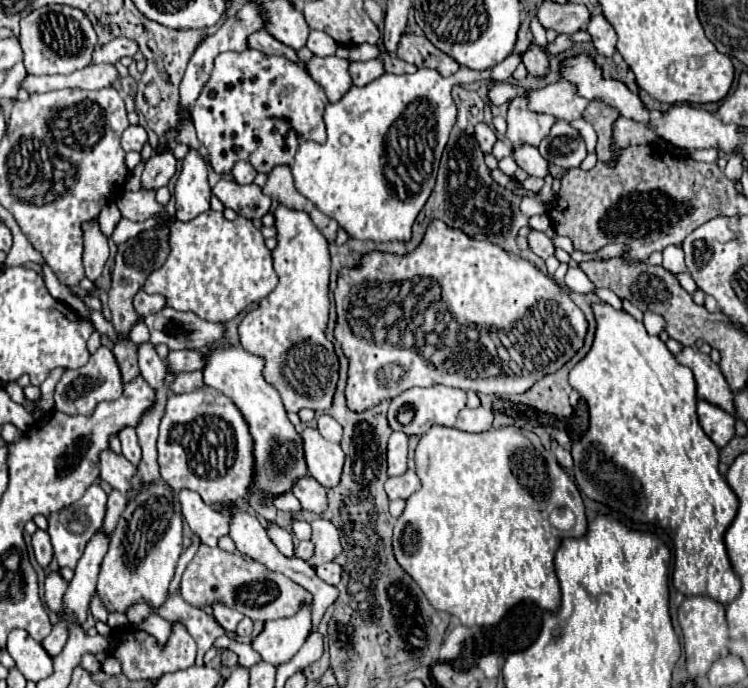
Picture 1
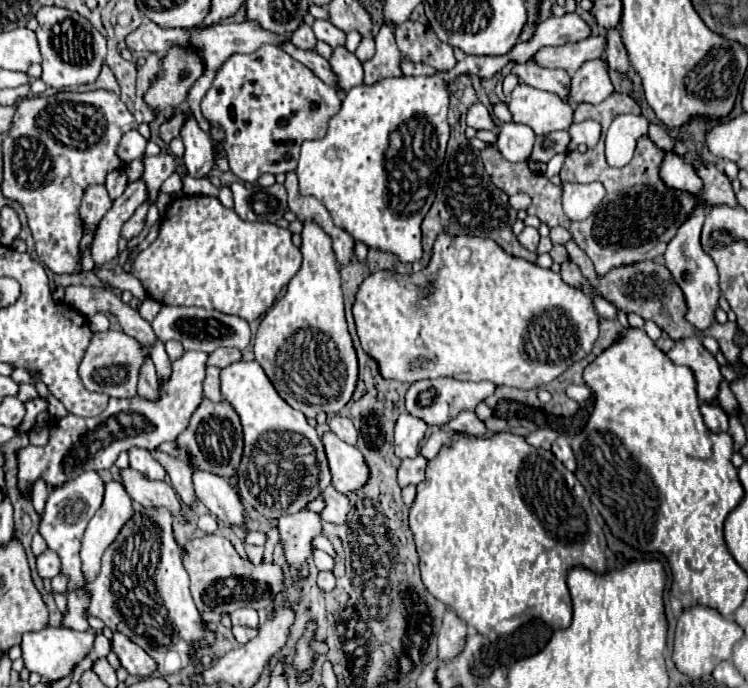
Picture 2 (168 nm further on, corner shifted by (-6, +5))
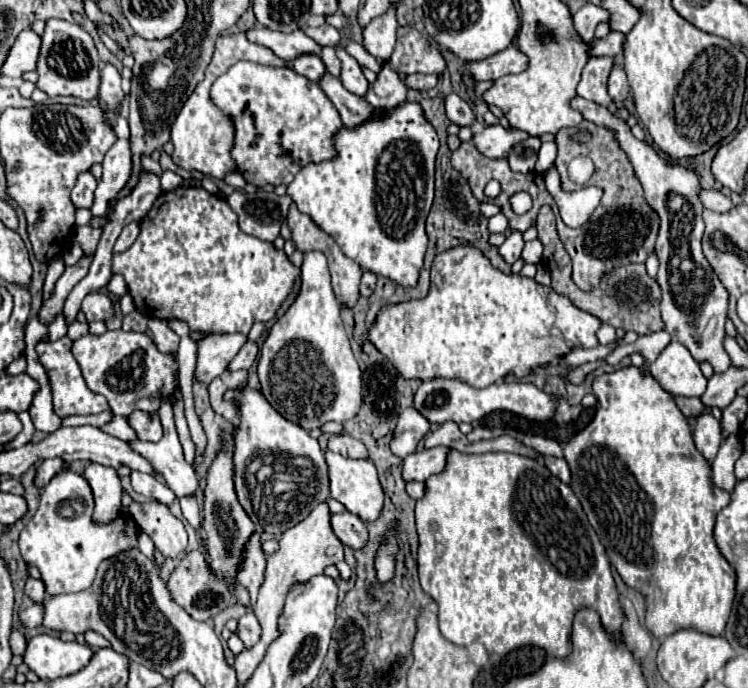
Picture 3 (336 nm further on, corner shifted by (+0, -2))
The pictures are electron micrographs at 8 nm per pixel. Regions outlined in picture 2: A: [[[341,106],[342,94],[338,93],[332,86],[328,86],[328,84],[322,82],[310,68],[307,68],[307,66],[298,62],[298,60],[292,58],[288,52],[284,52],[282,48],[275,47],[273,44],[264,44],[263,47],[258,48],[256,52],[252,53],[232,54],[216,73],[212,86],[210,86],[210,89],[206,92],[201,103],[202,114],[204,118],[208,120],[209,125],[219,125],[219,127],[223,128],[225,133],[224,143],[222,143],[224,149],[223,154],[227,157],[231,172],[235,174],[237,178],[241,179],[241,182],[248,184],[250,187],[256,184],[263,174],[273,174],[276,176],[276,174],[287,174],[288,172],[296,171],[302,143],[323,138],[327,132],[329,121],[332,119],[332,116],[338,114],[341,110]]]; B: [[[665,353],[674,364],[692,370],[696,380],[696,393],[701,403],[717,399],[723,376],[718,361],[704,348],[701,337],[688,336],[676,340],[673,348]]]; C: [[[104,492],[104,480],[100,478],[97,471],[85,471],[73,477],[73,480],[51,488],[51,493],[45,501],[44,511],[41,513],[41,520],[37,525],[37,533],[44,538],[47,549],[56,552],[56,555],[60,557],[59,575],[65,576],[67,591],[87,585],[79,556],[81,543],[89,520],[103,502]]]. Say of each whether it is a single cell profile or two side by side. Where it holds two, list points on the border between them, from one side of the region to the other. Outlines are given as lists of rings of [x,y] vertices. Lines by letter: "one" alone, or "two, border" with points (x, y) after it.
A: one
B: one
C: one

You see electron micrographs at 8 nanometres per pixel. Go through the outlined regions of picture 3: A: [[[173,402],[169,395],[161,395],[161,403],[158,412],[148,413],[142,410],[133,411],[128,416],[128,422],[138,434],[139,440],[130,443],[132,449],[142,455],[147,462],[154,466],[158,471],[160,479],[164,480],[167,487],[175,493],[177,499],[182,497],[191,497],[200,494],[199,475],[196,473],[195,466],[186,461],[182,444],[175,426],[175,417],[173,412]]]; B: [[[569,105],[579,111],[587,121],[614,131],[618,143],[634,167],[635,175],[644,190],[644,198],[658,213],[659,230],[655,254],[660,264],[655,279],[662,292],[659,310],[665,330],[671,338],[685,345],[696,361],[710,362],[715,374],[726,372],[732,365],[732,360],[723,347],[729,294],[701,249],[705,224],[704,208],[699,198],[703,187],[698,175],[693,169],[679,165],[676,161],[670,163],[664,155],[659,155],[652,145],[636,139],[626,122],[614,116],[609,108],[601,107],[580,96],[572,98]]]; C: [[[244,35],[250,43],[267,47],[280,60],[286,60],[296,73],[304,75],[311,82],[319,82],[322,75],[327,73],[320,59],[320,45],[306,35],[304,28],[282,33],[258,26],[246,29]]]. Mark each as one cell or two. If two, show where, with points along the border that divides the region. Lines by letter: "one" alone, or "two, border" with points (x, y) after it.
A: two, border (157, 412), (162, 427), (162, 436), (156, 441), (139, 440)
B: one
C: two, border (319, 56), (315, 53), (302, 53), (290, 63)

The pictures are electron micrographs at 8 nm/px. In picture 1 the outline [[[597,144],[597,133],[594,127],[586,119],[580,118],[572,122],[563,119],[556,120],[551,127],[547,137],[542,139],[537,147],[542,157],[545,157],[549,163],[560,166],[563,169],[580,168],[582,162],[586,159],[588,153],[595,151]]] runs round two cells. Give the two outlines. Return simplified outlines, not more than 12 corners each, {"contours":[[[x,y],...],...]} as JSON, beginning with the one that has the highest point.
{"contours":[[[586,119],[571,122],[581,133],[588,153],[593,153],[597,144],[597,133]],[[556,120],[537,147],[549,163],[580,168],[588,155],[571,122]]]}

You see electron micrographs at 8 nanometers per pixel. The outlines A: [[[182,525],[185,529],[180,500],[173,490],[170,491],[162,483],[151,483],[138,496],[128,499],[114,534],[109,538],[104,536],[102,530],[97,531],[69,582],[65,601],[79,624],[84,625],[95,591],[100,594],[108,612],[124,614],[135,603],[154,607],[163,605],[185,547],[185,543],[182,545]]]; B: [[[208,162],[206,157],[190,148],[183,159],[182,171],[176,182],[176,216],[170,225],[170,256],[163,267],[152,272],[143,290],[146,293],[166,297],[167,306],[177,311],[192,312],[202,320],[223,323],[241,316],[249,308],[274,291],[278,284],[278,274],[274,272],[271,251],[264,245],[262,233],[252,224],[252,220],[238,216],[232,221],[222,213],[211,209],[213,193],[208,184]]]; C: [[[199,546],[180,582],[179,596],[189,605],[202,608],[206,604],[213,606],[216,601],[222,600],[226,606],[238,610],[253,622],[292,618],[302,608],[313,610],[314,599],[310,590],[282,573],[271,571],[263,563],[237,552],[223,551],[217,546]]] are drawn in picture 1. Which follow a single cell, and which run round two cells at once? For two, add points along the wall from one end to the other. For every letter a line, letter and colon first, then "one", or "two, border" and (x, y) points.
A: two, border (109, 538), (108, 546), (99, 566), (96, 590)
B: two, border (210, 209), (198, 214), (191, 220), (175, 220)
C: one

